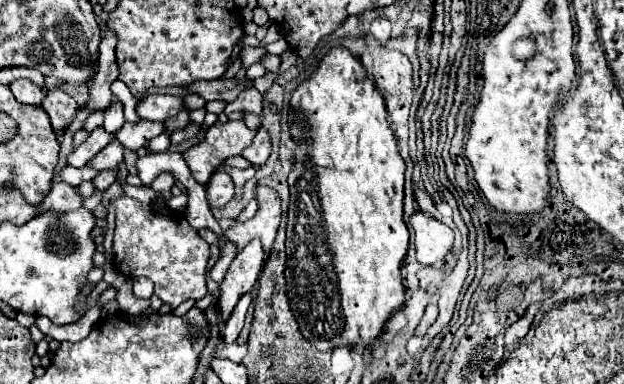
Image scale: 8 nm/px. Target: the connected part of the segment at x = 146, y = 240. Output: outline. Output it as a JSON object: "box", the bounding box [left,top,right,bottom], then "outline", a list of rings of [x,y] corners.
{"box":[111,196,209,308],"outline":[[[129,196],[111,202],[117,212],[115,228],[115,266],[127,278],[145,276],[155,284],[155,294],[177,308],[185,300],[201,300],[207,294],[207,260],[209,244],[189,226],[185,214],[167,208],[165,204],[141,204]]]}

